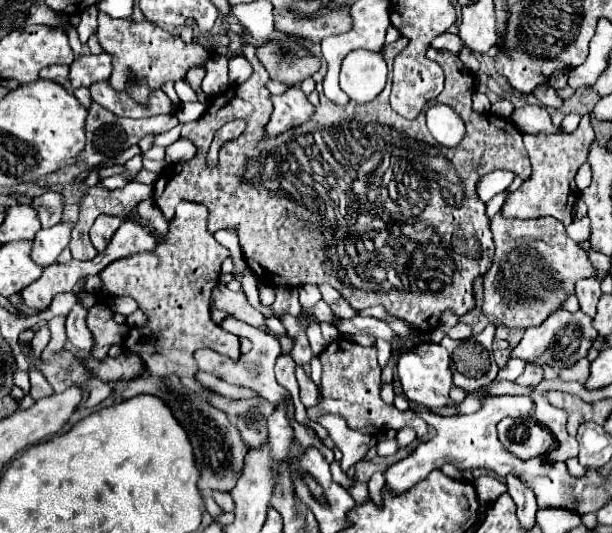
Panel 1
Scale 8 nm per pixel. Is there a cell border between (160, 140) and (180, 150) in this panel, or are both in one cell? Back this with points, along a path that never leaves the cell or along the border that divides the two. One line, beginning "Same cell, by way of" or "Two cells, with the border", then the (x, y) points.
Two cells, with the border (165, 149), (169, 147), (169, 145), (172, 145), (173, 143), (175, 143), (175, 141), (178, 141), (181, 138)

